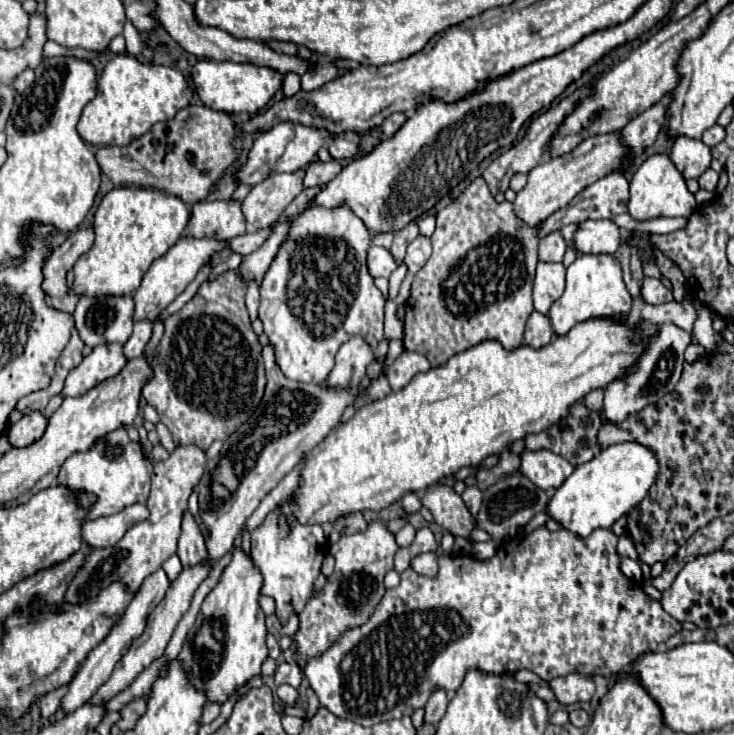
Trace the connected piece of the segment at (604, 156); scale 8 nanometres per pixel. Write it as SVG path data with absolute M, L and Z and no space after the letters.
M616 131L610 135L596 135L596 137L584 139L568 155L562 155L556 159L544 159L542 163L538 163L538 167L534 167L528 173L526 187L516 195L516 201L514 201L516 215L528 227L536 227L546 217L550 217L554 211L566 207L574 199L574 195L584 191L596 179L602 179L608 173L614 173L614 163L618 163L618 159L622 159L622 151L626 151L626 147L618 143L618 135L620 133Z

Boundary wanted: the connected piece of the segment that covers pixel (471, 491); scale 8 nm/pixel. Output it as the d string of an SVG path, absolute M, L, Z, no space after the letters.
M476 485L466 487L466 489L464 489L464 493L462 493L462 499L464 499L464 503L466 503L468 511L476 517L478 509L480 509L480 505L482 505L482 491L480 491Z

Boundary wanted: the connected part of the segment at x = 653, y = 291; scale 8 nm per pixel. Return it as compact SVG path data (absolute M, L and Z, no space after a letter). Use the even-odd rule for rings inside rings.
M646 277L644 283L642 283L642 299L644 299L646 303L660 305L660 303L672 301L674 297L672 297L672 291L662 285L660 279L648 279L648 277Z

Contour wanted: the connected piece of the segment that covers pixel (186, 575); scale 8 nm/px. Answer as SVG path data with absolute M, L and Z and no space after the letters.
M190 567L190 571L184 569L184 571L180 573L180 577L178 577L178 579L170 585L170 589L166 591L166 597L162 599L162 603L152 611L144 633L132 643L130 651L128 651L128 653L122 657L122 661L114 667L112 677L96 691L96 695L90 699L92 703L106 703L106 701L110 701L116 693L120 693L122 689L126 689L126 687L138 677L138 673L142 673L152 661L156 661L158 657L164 655L164 649L166 649L166 645L168 645L168 641L170 641L170 637L172 637L172 633L174 633L180 617L182 617L182 615L188 611L188 607L190 607L190 601L192 601L192 595L194 595L196 587L204 581L204 577L206 577L208 573L210 573L210 567Z

